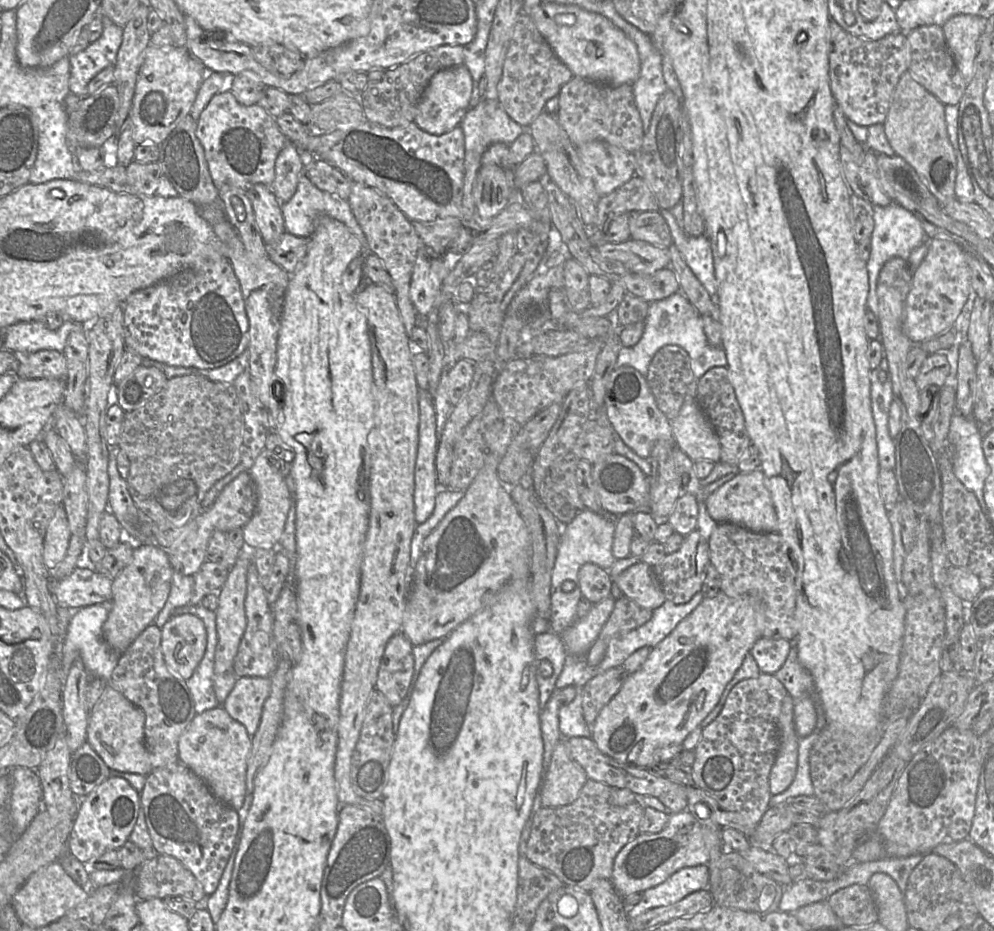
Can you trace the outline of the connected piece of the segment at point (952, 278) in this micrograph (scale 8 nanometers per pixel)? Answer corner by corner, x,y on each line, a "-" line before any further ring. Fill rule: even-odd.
927,239
928,252
921,264
912,271
912,285
906,299
905,332
913,344
921,344
949,329
972,293
968,254
957,243

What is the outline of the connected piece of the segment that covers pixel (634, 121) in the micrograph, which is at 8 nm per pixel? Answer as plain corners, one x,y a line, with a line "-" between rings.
573,76
559,94
556,119
576,146
601,140
627,152
634,153
643,142
644,129
635,104
633,84
611,85

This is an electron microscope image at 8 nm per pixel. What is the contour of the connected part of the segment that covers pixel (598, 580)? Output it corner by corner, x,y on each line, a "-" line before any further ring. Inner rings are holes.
593,563
583,564
578,573
582,597
593,604
611,596
614,583
609,571

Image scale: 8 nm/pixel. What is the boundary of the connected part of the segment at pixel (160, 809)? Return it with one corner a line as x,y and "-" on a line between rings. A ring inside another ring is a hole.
180,760
167,762
146,775
145,785
140,792
140,804
154,850
178,860
195,876
207,895
213,894
238,840
243,823
238,810
216,798
206,783

